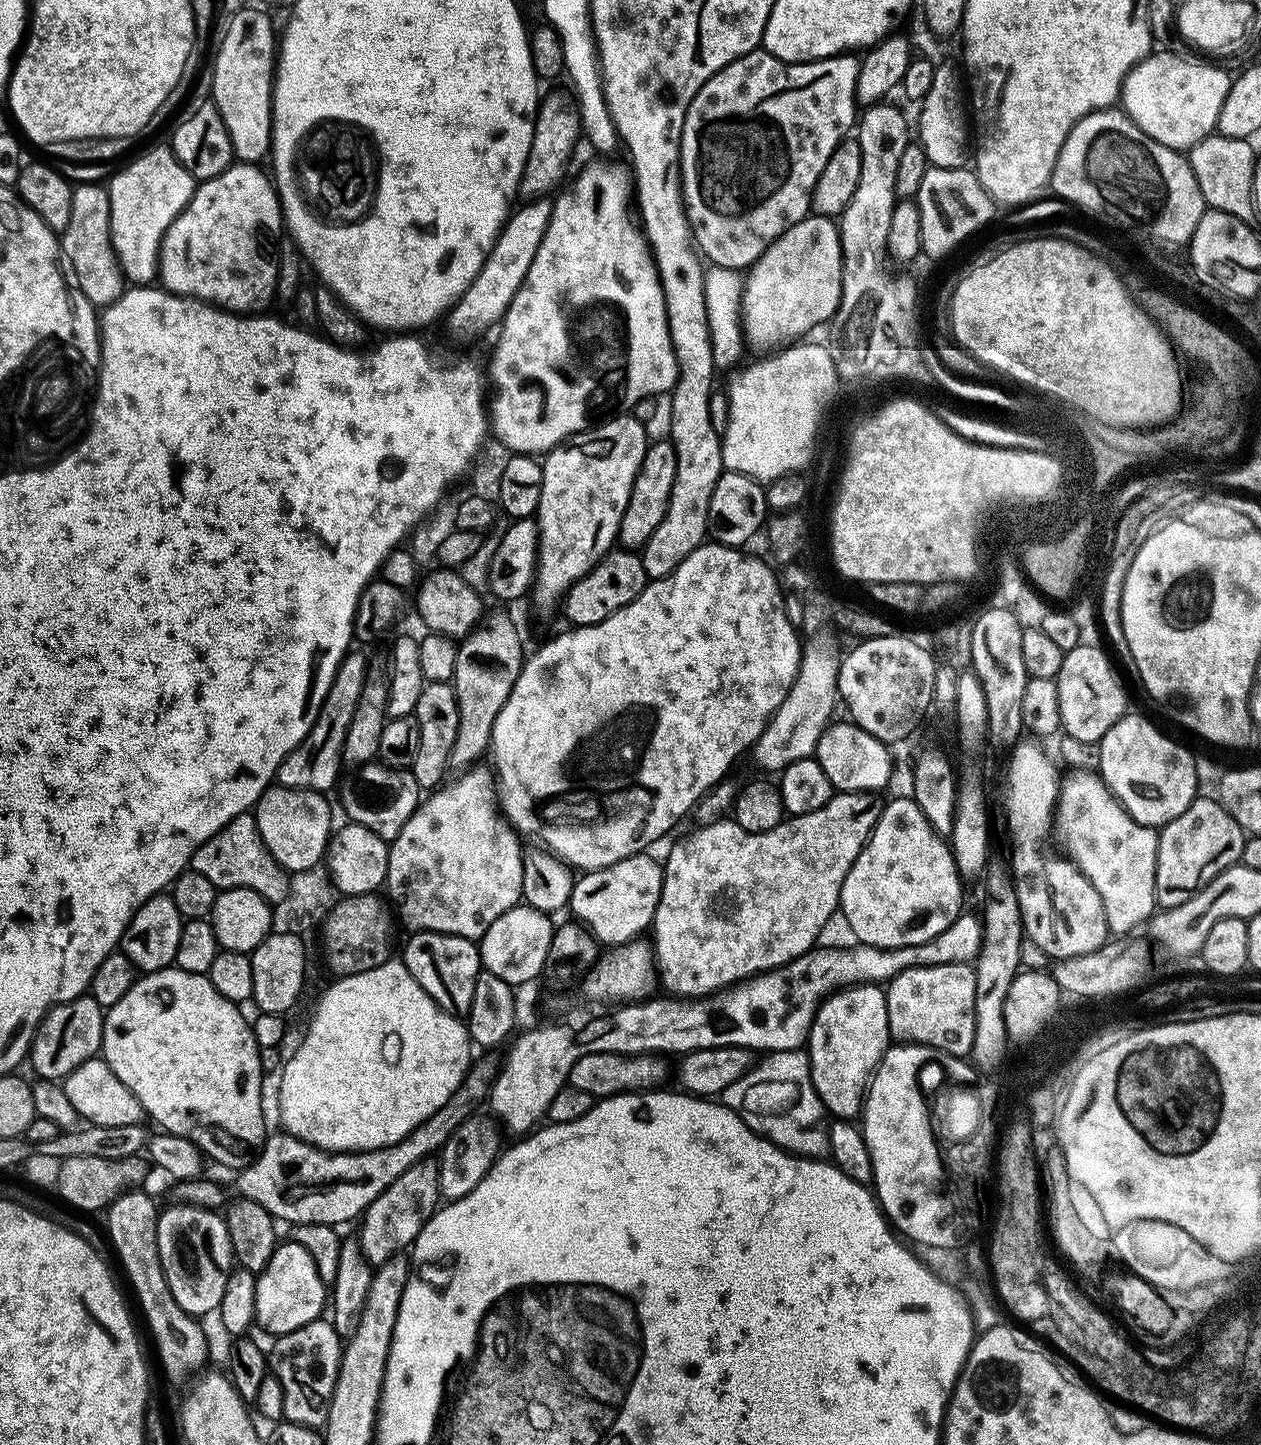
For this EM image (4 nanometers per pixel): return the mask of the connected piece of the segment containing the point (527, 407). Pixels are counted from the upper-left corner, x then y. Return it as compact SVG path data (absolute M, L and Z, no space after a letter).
M588 164L580 172L580 177L572 184L572 193L564 192L551 205L551 216L548 220L548 225L545 227L545 234L541 240L541 244L537 248L537 253L534 254L533 262L530 264L529 272L525 276L525 280L521 287L514 294L513 300L510 302L507 310L499 325L500 337L496 340L496 349L492 352L492 402L490 398L490 432L497 436L502 443L509 449L512 454L547 454L553 448L565 443L568 437L576 435L577 432L585 431L589 427L588 415L591 412L600 412L599 419L601 421L614 420L617 416L623 416L631 413L632 407L639 399L646 399L648 397L657 397L661 393L671 393L673 386L676 384L676 355L672 349L672 339L668 333L668 309L662 303L662 293L660 291L660 275L656 272L656 261L652 259L651 251L646 250L640 245L640 242L646 238L644 233L635 236L632 232L631 226L626 226L633 213L628 208L628 200L630 204L630 172L627 167L619 168L616 164Z

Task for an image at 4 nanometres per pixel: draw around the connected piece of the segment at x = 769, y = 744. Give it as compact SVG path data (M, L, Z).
M812 636L803 645L800 653L800 669L792 689L786 694L782 706L769 720L764 733L756 739L750 749L750 756L756 759L760 768L773 774L799 760L807 760L815 753L818 738L833 719L832 711L838 708L838 678L842 652L836 649L832 636Z

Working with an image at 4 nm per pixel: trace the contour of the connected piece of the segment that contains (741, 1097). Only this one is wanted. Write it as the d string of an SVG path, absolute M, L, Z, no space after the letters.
M807 1051L774 1052L763 1057L764 1061L757 1063L738 1082L726 1086L722 1094L722 1102L731 1112L737 1112L759 1136L772 1141L785 1152L793 1153L801 1158L820 1158L829 1151L828 1129L829 1121L824 1121L826 1109L820 1103L820 1096L814 1090L812 1081L812 1063L808 1060Z

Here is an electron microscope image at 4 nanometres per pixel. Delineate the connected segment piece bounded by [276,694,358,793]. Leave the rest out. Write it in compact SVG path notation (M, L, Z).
M329 694L322 702L306 738L288 753L276 771L276 780L285 788L313 788L315 792L327 793L342 769L342 753L346 730L350 730L350 718L354 718L354 706L358 706L358 695L336 696Z

